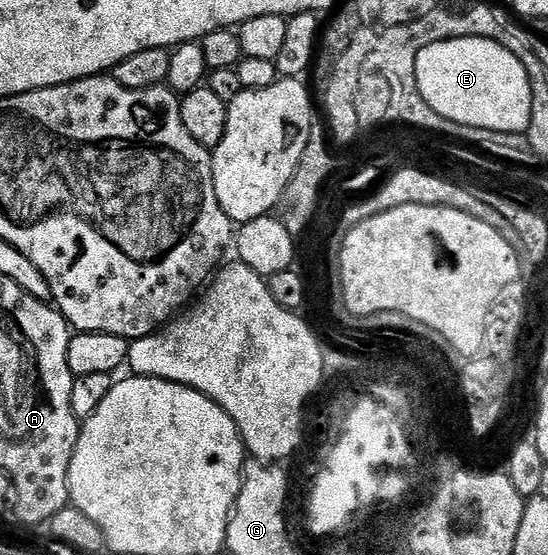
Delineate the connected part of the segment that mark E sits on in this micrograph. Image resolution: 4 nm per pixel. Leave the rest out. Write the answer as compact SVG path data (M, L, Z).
M481 36L454 38L453 40L435 40L430 46L418 50L416 55L416 85L426 98L430 110L442 114L455 124L474 126L482 130L495 132L527 133L532 117L532 87L526 74L526 66L506 46Z

